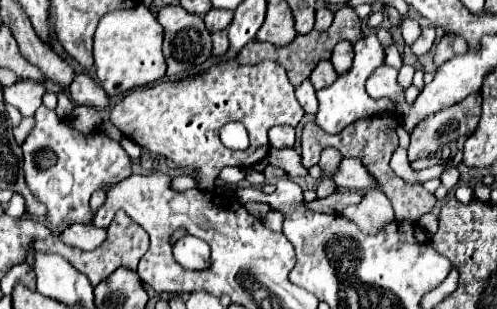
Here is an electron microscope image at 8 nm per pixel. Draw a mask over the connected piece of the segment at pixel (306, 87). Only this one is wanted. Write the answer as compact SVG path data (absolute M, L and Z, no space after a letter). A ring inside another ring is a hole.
M305 79L297 89L295 89L295 97L299 101L299 105L303 107L303 111L307 115L315 115L317 113L317 95L315 95L315 89L311 85L309 79Z

